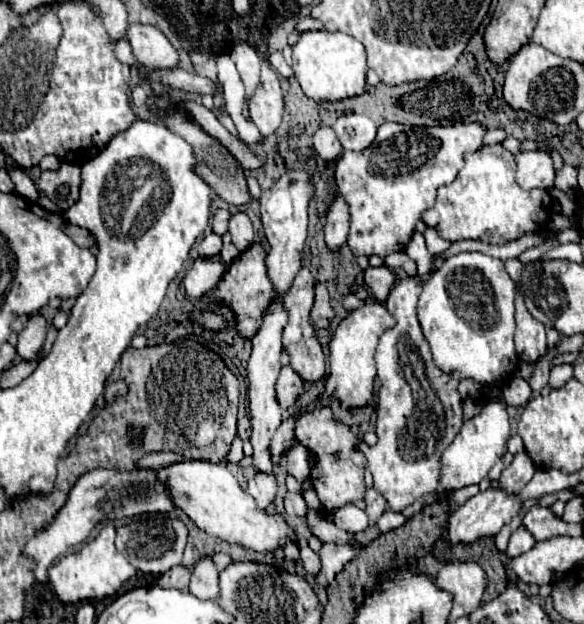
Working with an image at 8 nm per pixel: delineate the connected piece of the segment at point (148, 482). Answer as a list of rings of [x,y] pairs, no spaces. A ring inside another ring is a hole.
[[[94,469],[84,473],[74,487],[70,489],[70,495],[64,503],[64,507],[54,515],[54,519],[34,533],[24,545],[24,555],[36,563],[36,579],[46,581],[46,571],[54,563],[56,557],[64,555],[68,547],[80,545],[86,541],[90,531],[96,527],[96,523],[106,519],[122,519],[132,517],[140,513],[164,513],[174,509],[172,501],[168,499],[164,487],[156,481],[156,471],[140,471],[132,469],[126,473],[114,473],[108,469]]]

